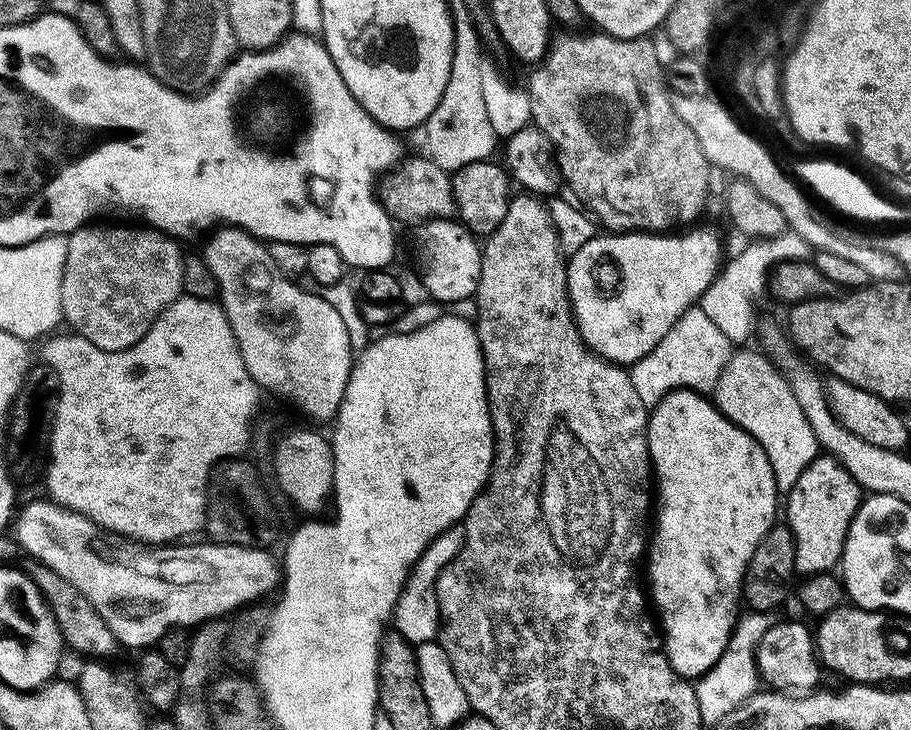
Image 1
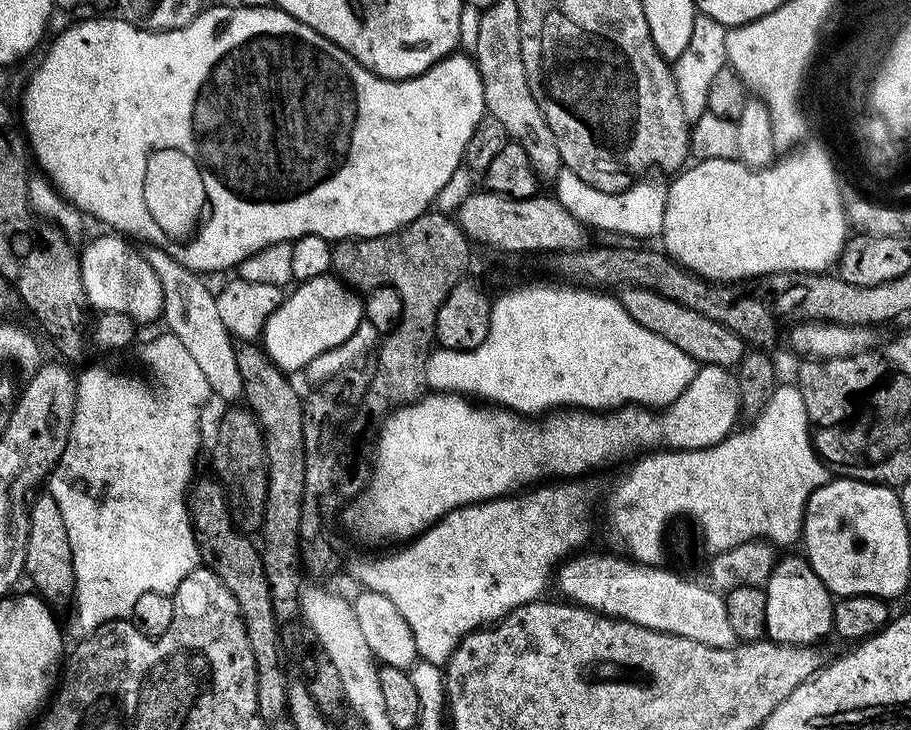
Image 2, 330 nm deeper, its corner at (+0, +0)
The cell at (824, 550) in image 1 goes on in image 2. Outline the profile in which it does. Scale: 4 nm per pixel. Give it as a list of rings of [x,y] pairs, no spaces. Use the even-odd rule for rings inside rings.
[[[803,555],[777,559],[770,578],[762,586],[766,594],[766,636],[775,644],[793,644],[799,648],[816,646],[824,635],[832,632],[834,597],[827,586],[814,574]]]

